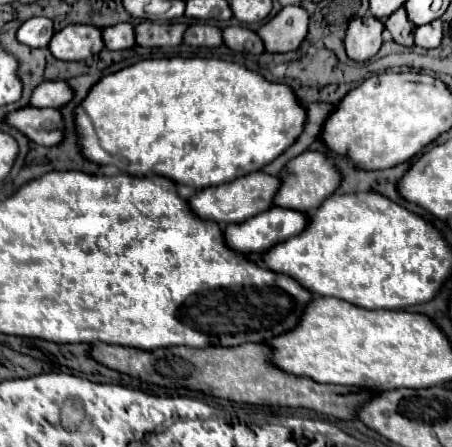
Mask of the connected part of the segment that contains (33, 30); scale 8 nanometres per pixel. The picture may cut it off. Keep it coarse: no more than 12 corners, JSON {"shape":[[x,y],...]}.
{"shape":[[31,17],[17,31],[29,47],[47,47],[53,21]]}

